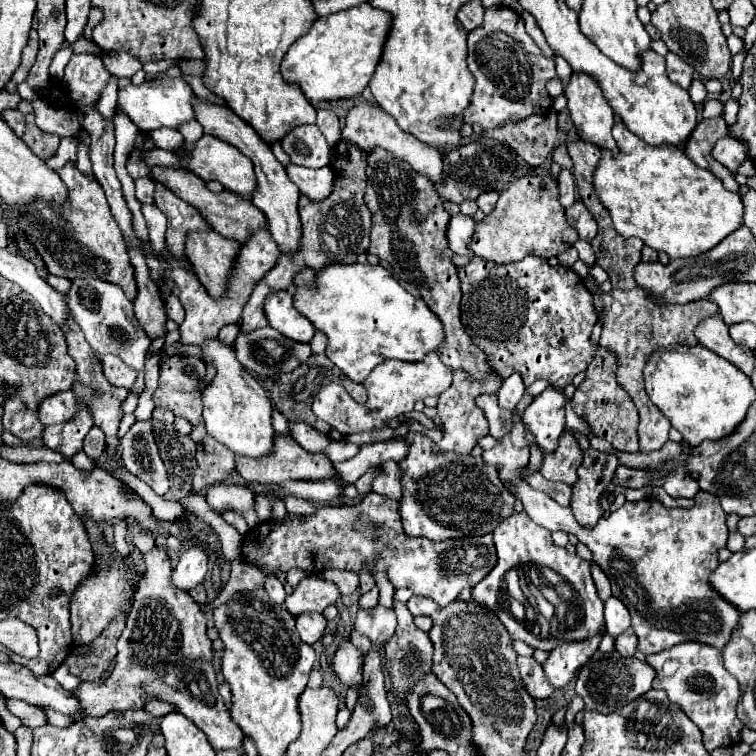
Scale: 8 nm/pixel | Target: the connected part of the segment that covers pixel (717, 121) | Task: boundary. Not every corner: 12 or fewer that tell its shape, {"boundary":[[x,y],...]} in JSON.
{"boundary":[[722,117],[696,125],[686,155],[716,177],[728,191],[738,191],[734,175],[710,155],[728,135]]}

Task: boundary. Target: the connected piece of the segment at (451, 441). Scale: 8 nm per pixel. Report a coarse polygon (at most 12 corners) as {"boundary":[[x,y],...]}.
{"boundary":[[456,369],[436,405],[442,451],[468,455],[488,433],[474,399],[502,379],[472,381]]}

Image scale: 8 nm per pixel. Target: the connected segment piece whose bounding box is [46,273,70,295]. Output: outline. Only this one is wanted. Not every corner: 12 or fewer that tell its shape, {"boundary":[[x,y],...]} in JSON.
{"boundary":[[46,275],[58,293],[68,293],[70,281],[56,275]]}

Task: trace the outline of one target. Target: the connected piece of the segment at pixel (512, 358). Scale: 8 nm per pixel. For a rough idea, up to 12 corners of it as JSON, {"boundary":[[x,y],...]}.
{"boundary":[[524,257],[458,267],[460,315],[502,379],[562,391],[592,361],[592,295]]}

